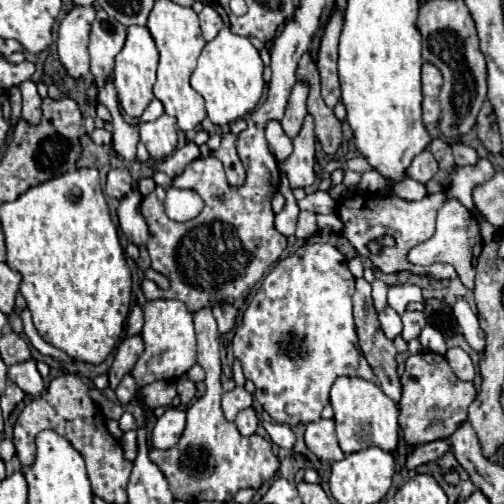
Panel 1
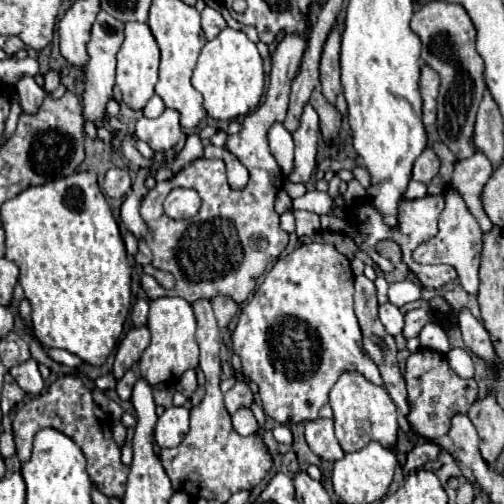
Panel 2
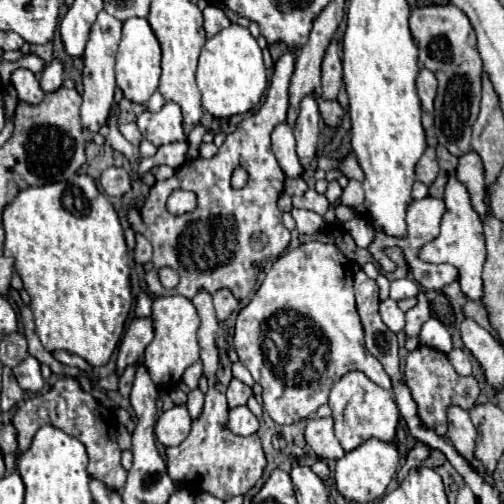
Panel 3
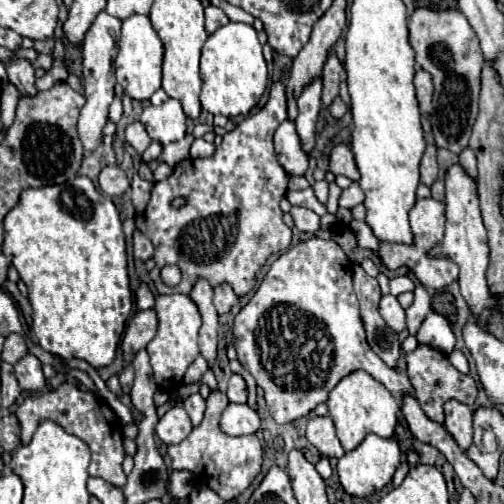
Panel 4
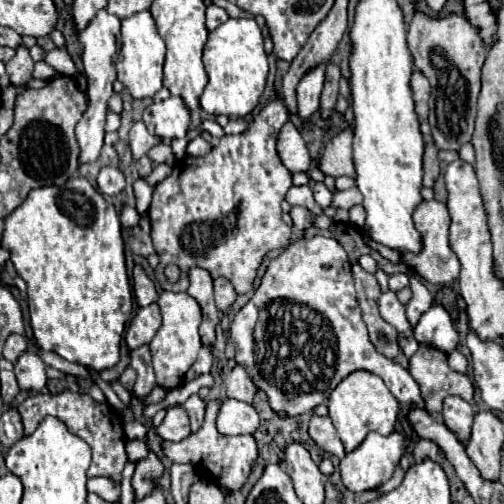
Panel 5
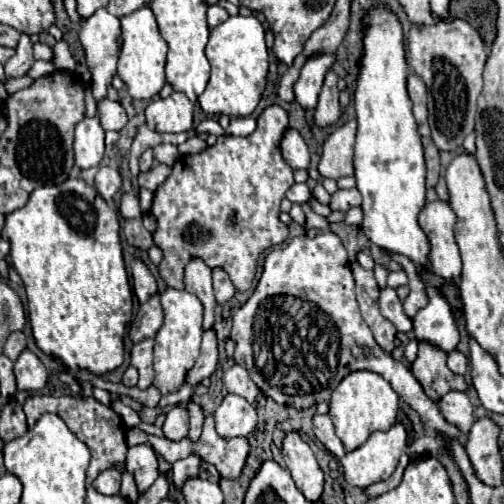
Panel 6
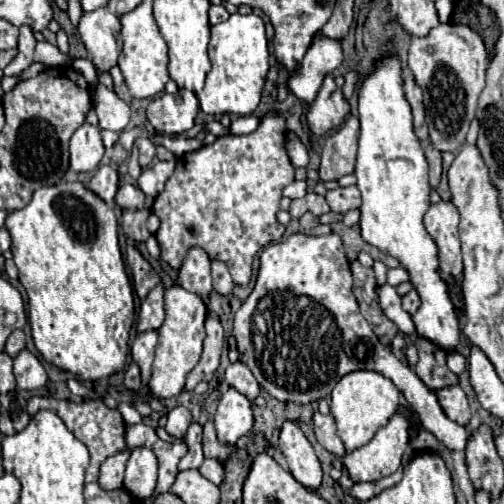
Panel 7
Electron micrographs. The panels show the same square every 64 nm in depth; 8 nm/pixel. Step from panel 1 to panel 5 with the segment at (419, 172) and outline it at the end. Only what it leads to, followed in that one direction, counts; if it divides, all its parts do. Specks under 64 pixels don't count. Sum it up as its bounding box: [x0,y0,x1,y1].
[424,144,438,188]

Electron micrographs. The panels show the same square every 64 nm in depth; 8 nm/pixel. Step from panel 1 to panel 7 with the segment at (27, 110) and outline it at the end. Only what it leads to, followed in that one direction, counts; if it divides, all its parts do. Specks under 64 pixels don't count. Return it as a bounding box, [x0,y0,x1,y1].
[4,26,34,76]

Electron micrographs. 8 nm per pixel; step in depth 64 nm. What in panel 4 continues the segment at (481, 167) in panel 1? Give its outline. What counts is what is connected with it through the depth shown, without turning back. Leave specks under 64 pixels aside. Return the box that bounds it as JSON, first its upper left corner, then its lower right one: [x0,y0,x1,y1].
[460,148,478,180]

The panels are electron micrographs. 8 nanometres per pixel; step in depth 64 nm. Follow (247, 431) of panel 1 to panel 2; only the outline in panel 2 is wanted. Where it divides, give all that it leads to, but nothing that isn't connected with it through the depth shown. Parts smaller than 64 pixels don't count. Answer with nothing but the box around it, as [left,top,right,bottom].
[232,408,258,436]

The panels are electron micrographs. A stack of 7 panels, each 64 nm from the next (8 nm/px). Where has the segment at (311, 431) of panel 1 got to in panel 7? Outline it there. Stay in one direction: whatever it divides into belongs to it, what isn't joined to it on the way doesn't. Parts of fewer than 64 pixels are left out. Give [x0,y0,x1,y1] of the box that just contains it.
[314,412,346,456]

